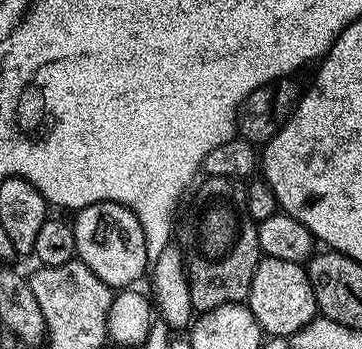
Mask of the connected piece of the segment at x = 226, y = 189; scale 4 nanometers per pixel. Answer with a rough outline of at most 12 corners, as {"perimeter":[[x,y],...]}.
{"perimeter":[[203,177],[176,226],[193,309],[245,303],[246,186]]}

